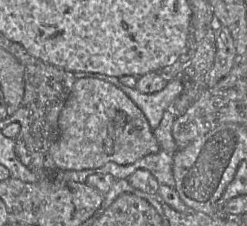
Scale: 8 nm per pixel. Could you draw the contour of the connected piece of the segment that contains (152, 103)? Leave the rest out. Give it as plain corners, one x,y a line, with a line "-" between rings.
176,78
169,81
161,91
145,94
136,88
131,88
121,83
121,90
143,112
152,130
155,130
159,126
164,112
182,93
183,87
184,85
181,78

